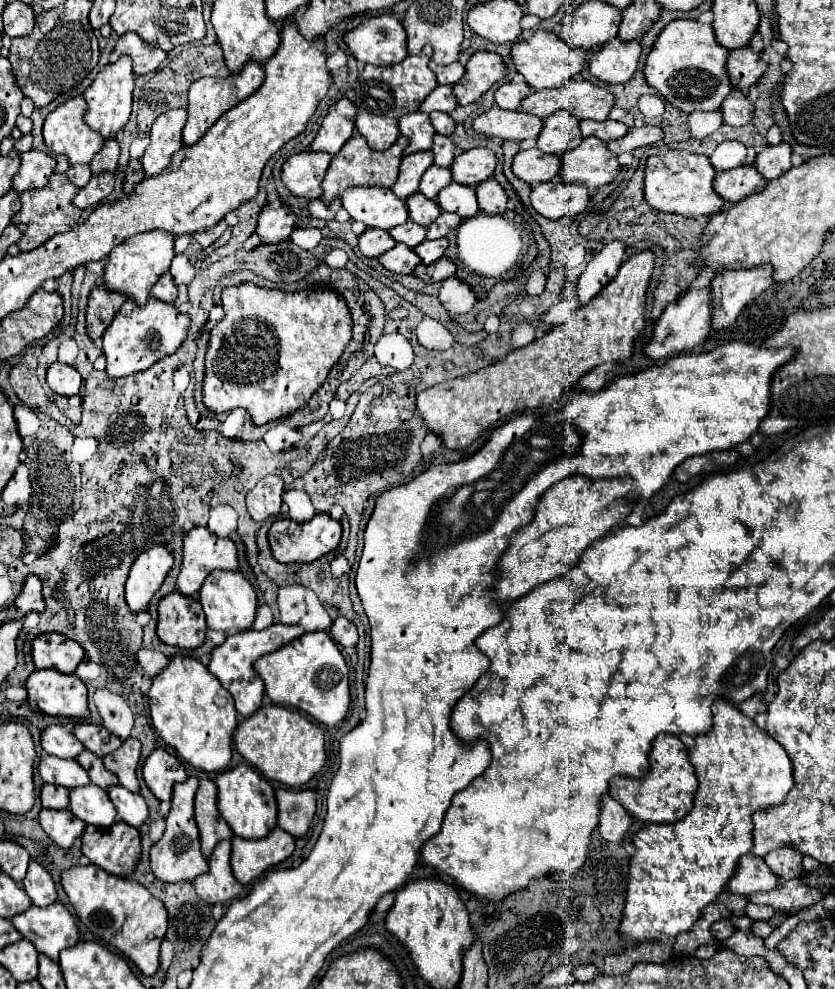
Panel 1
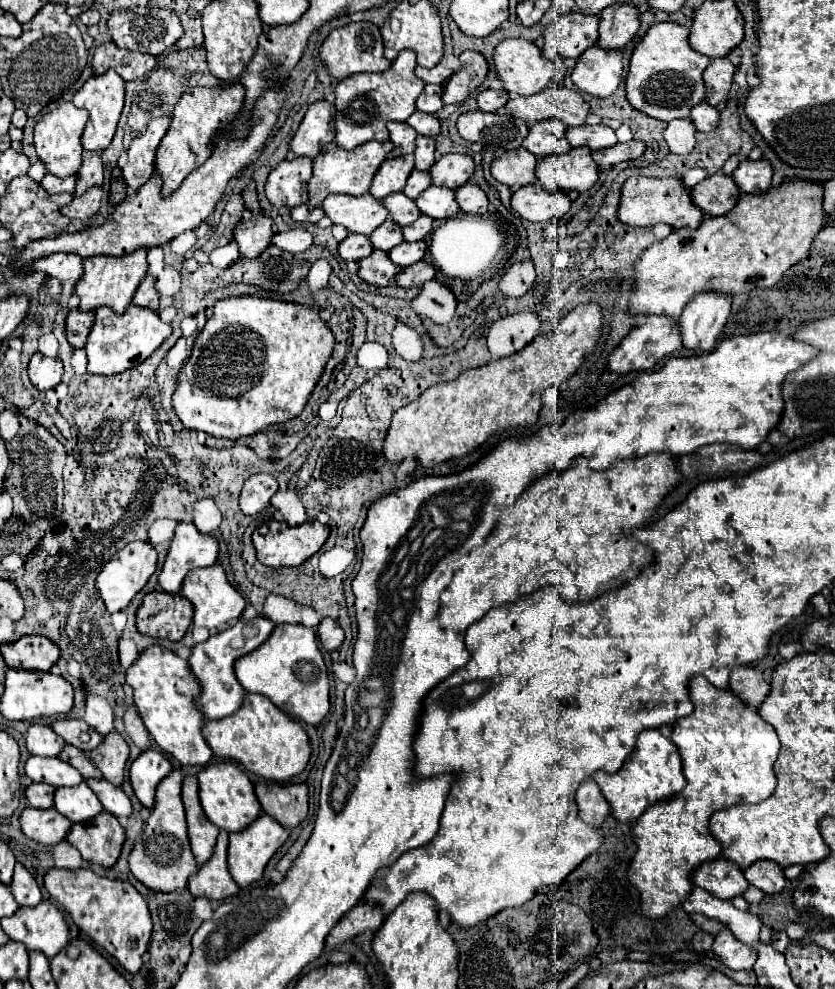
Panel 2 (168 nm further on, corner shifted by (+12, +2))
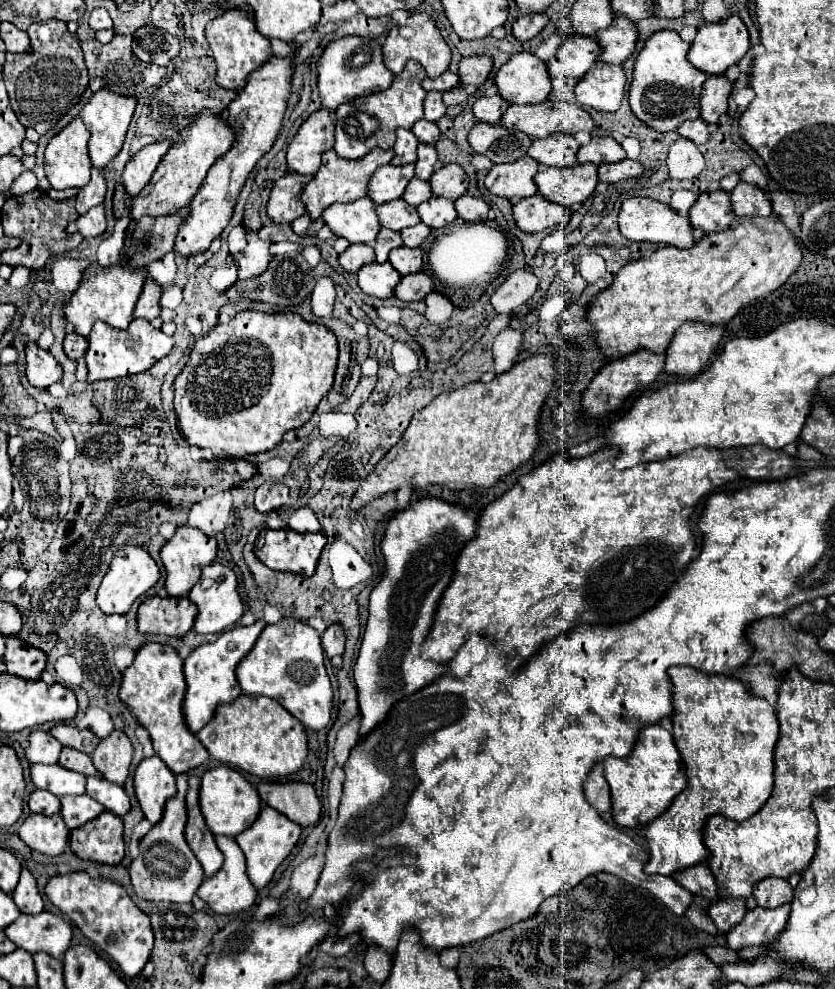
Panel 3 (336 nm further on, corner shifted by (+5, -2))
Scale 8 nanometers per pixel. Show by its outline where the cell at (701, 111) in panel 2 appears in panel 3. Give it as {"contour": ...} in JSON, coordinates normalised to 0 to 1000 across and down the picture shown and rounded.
{"contour":[[[834,119],[834,121],[826,121],[826,123],[819,123],[814,129],[812,129],[812,135],[834,144],[834,146],[843,146],[848,144],[850,140],[850,133],[848,133],[848,125],[841,123],[841,119]]]}

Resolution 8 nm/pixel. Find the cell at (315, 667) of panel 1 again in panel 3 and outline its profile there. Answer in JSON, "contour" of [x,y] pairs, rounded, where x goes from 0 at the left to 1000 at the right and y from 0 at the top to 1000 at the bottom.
{"contour":[[[338,625],[331,631],[321,631],[302,659],[285,671],[283,686],[292,702],[309,702],[333,708],[371,738],[381,740],[395,730],[400,702],[388,673],[388,657],[383,651],[383,641],[366,629]]]}

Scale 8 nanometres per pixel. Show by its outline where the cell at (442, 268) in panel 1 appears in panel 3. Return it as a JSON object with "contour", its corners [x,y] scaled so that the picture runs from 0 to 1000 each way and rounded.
{"contour":[[[498,275],[498,277],[489,277],[484,279],[472,297],[479,301],[479,303],[486,303],[486,305],[496,305],[496,303],[505,303],[513,295],[520,293],[520,283],[517,279],[508,277],[508,275]]]}

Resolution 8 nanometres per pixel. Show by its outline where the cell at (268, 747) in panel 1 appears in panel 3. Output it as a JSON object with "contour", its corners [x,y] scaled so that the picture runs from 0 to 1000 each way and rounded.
{"contour":[[[290,702],[275,712],[263,712],[254,730],[237,740],[237,746],[256,768],[311,787],[350,785],[364,775],[369,764],[364,734],[345,718],[340,718],[335,710],[319,704]]]}

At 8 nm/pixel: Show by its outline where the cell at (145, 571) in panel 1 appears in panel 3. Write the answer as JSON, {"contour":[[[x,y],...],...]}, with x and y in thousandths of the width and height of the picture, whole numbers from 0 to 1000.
{"contour":[[[149,552],[134,564],[134,570],[117,595],[115,609],[125,621],[151,621],[156,613],[163,609],[163,605],[168,605],[175,597],[180,597],[189,588],[189,584],[192,584],[192,574],[182,566],[182,562],[175,558],[175,554]]]}

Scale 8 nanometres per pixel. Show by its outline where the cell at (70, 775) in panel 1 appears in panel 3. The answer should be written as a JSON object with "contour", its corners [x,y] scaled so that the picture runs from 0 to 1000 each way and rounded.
{"contour":[[[38,772],[36,775],[36,787],[43,797],[60,799],[67,805],[79,803],[101,803],[103,799],[103,785],[93,781],[84,781],[74,777],[72,772]]]}

